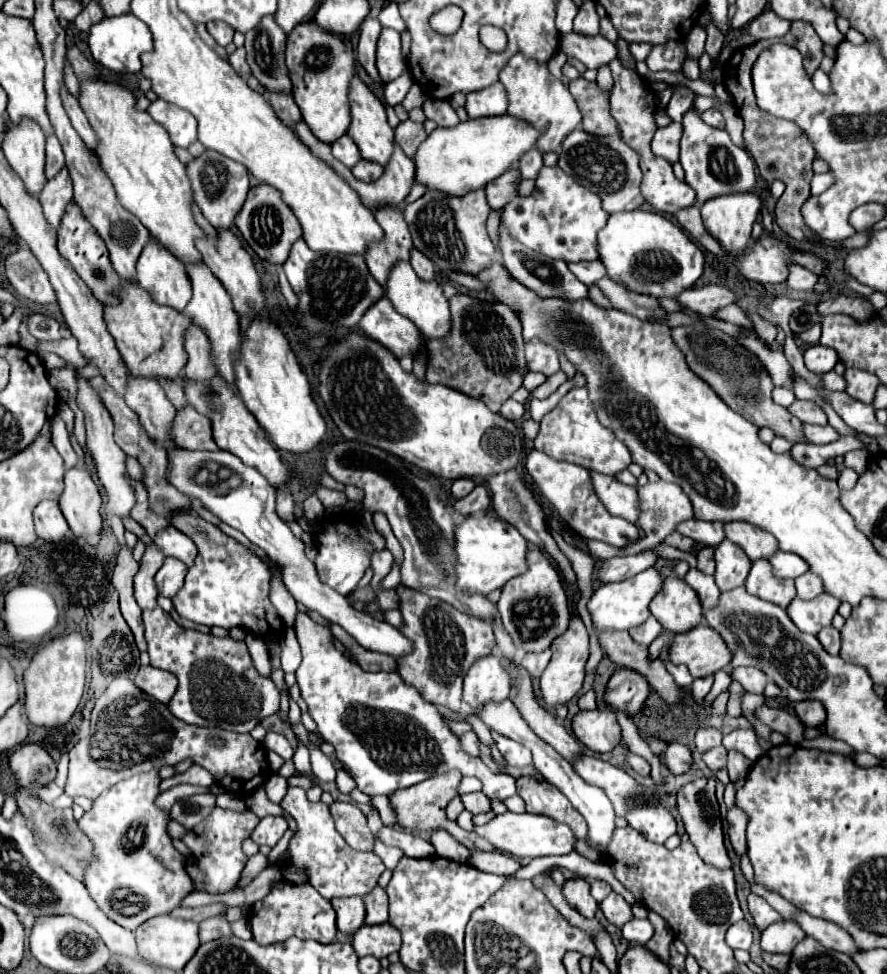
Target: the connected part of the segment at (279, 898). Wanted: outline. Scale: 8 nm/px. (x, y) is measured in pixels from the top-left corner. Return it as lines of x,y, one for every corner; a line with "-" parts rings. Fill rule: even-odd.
275,882
271,892
253,904
249,910
249,924
253,932
253,940
259,944
277,944
291,936
301,940
317,940
321,944
329,944
335,940
335,910
331,902
325,900
309,882
307,884
289,884

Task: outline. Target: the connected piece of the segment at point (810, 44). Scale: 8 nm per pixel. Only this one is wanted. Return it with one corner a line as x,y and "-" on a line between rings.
791,22
791,30
785,36
777,38
777,42
787,42
789,46
793,46
801,52
805,72
811,78
813,72
819,68
821,58
823,58
823,52
821,52
823,42
817,36
817,32
813,30
813,26
807,22

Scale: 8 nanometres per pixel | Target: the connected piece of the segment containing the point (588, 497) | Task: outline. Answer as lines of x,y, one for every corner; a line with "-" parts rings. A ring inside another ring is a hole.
533,450
527,456
525,468
527,468
529,476
533,478
535,486
539,488
541,496
559,512
561,518
565,518
565,522
581,538
601,540
601,542
607,542
607,544
617,546
617,548
629,546
629,544
639,540
639,532
637,532
635,524
631,524
619,516
609,514
607,508
599,502
599,498
597,498
597,494
589,482
589,472
583,466
571,464
571,462
561,462
561,460
555,460
551,456
539,452
539,450

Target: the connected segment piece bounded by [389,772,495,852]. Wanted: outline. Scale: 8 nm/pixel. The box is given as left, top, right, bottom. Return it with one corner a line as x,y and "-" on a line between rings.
451,772
451,774
445,774
445,776
427,778
425,782
419,782
415,786
397,790
389,798
391,808
395,810
395,816
397,816
397,824
405,830
411,830
411,832
417,832
417,830
447,830
451,836
455,836
463,846
467,846
471,850
493,851
495,848
489,842
483,842
483,838
479,838
475,832
467,832
467,830
459,828
455,822
447,820
447,816
445,816
445,808
447,808
449,800
453,800
457,796
459,780
461,780
461,774

